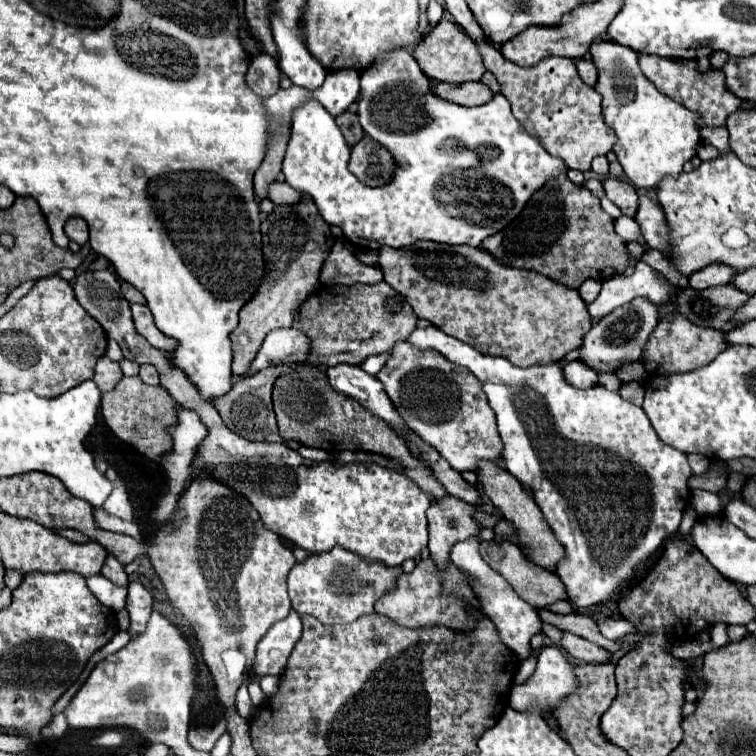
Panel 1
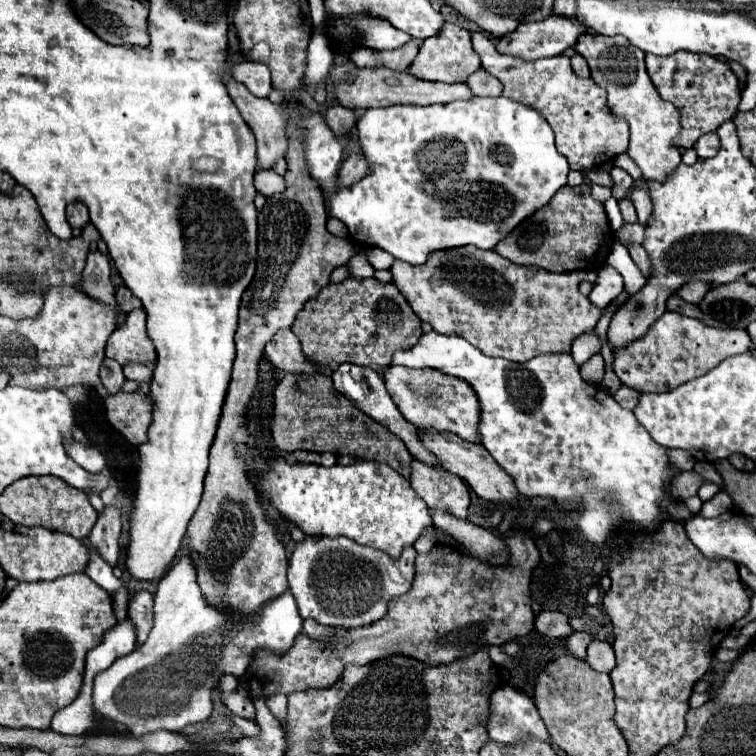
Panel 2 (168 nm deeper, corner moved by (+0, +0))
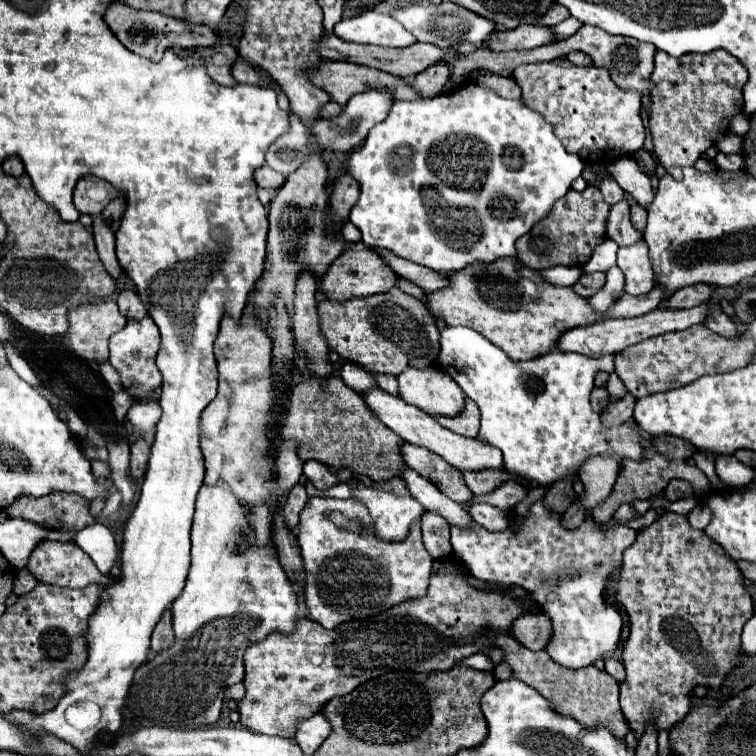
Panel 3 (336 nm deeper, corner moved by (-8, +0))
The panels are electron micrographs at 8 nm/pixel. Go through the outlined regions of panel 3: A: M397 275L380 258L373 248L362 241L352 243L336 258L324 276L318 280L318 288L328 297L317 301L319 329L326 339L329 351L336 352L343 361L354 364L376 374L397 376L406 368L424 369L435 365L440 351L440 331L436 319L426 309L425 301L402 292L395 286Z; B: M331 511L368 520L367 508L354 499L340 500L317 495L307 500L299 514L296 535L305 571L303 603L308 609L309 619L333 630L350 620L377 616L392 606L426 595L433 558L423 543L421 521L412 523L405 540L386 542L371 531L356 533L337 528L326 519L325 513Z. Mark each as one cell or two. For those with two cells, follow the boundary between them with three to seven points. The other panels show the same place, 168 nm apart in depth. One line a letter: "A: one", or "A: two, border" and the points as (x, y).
A: two, border (394, 284), (388, 291), (381, 291), (371, 295), (349, 297), (345, 300), (328, 298)
B: one

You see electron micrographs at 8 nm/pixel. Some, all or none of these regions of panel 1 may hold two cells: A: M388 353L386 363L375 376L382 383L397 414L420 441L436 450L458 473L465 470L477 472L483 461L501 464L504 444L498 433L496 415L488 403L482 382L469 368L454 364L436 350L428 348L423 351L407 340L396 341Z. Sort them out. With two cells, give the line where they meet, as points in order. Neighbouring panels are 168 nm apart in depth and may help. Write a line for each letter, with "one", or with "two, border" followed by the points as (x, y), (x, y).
A: one

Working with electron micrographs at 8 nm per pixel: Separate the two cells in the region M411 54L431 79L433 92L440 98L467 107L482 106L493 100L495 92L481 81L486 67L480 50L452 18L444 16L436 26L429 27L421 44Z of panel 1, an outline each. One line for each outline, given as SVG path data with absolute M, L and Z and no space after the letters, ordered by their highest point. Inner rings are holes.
M446 16L442 17L436 26L429 27L421 44L416 46L411 54L416 57L417 64L431 81L457 85L462 82L481 81L483 74L486 73L482 54L476 42L465 34L464 29L452 18Z
M432 81L433 92L461 106L482 106L493 100L495 92L482 81L462 82L461 84L449 84L447 82Z

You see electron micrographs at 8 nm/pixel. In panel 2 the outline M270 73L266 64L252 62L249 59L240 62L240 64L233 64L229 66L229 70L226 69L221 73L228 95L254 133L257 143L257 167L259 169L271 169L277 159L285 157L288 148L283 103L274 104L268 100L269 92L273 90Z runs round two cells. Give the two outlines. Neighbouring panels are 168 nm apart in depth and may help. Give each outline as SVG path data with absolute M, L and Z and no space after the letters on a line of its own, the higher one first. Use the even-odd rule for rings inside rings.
M249 59L229 66L230 73L237 82L248 88L251 94L260 98L268 97L273 90L272 80L270 79L270 69L266 64L252 62Z
M228 69L221 73L221 78L226 85L228 95L230 95L246 124L254 133L257 143L257 167L259 169L271 169L277 159L285 157L288 148L288 138L283 118L283 103L274 104L268 100L268 97L260 98L251 94L248 88L245 88L244 85L232 77Z

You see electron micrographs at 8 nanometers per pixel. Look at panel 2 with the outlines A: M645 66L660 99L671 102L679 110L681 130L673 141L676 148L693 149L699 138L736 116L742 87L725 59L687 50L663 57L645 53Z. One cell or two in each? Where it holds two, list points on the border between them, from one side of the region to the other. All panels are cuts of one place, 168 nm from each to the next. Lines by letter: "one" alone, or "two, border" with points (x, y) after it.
A: one

